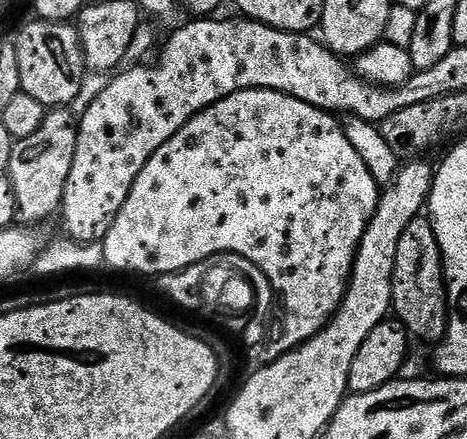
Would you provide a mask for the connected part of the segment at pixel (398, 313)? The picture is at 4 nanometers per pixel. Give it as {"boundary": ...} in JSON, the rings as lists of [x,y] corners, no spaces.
{"boundary":[[[427,216],[414,218],[401,235],[401,244],[397,244],[397,264],[393,272],[393,314],[398,321],[407,327],[408,335],[420,338],[423,342],[438,344],[447,336],[449,315],[447,312],[447,287],[439,285],[438,290],[407,290],[403,280],[419,282],[438,281],[443,273],[443,257],[437,244],[435,230],[431,227],[431,219]]]}

